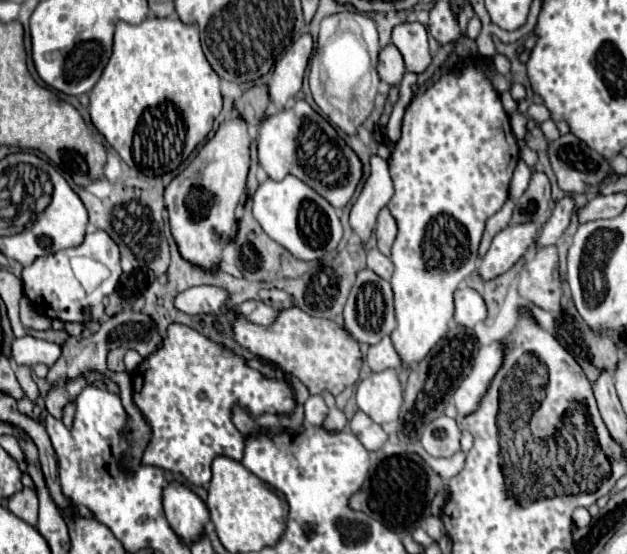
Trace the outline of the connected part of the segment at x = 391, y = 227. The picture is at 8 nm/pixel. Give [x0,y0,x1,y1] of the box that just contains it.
[376,209,398,255]

